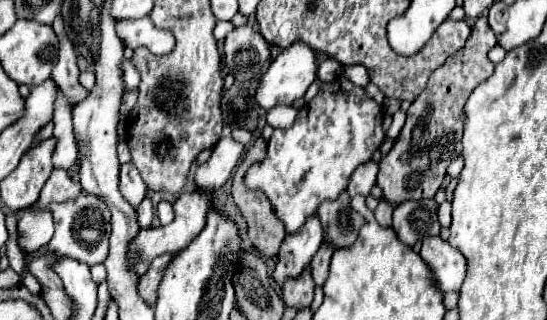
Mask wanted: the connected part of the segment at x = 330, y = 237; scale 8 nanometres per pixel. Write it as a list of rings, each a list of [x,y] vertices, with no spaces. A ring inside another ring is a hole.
[[[341,192],[337,200],[327,200],[317,210],[317,216],[323,226],[323,242],[333,246],[335,250],[351,248],[357,240],[357,232],[365,224],[365,218],[351,216],[347,212],[349,202],[351,202],[349,194]]]

